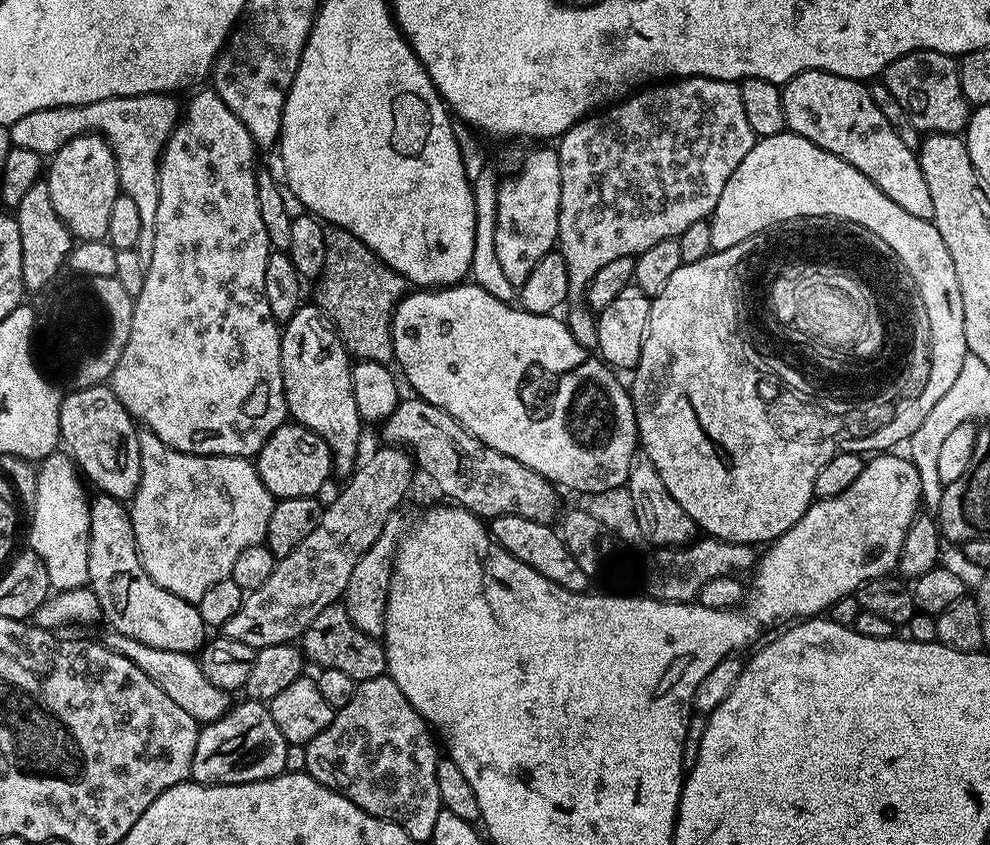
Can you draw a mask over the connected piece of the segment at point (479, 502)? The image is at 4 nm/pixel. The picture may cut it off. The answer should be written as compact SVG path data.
M419 398L401 399L399 406L380 425L385 445L407 450L417 469L436 483L436 488L451 503L481 518L502 514L518 514L531 520L551 521L557 515L557 485L542 474L522 466L518 458L510 458L470 434L446 410Z

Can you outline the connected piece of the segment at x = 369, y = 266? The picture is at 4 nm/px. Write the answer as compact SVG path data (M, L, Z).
M329 227L325 231L326 238L326 263L324 270L318 277L320 285L316 288L315 303L327 314L344 349L349 357L356 360L373 360L379 364L388 364L393 359L392 354L392 315L396 305L400 303L406 292L406 281L403 276L397 274L393 268L376 259L376 255L356 237L353 232L347 232L345 228Z

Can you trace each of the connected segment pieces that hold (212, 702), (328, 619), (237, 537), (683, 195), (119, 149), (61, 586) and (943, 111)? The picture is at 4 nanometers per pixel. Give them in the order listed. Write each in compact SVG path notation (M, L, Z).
M112 634L109 637L106 640L108 647L118 654L130 658L130 662L134 662L134 666L138 666L138 670L142 670L142 674L146 674L146 678L150 678L150 682L162 686L162 690L166 690L166 695L175 704L182 706L182 710L186 710L186 714L190 714L190 718L194 718L201 725L206 725L228 713L229 693L214 686L214 682L210 682L210 678L206 678L202 674L202 666L195 655L178 650L158 650L154 646L146 646L129 636Z
M340 602L326 606L322 614L310 622L302 637L302 651L316 666L337 668L342 670L342 674L350 674L350 678L357 682L383 676L388 667L388 655L384 653L383 643L377 637L362 634L362 630L350 622L350 614L346 614L344 605Z
M147 430L140 432L138 446L140 447L140 481L138 482L138 490L130 501L130 511L136 549L140 551L140 563L143 564L146 574L150 574L150 578L154 578L154 582L158 582L158 586L162 586L162 590L170 590L170 594L174 594L191 604L199 605L202 594L206 594L206 590L210 590L210 586L214 586L214 582L222 582L231 577L234 558L238 558L238 554L242 550L246 550L246 546L263 544L267 541L274 498L270 494L270 490L266 490L262 478L256 473L256 465L251 459L243 456L195 456L194 454L186 454L166 446L166 442L162 442L162 438L158 438Z
M690 76L677 79L675 82L664 82L652 86L649 92L640 92L621 104L613 103L613 108L605 107L605 112L585 115L584 119L569 128L558 140L560 153L560 213L558 214L558 251L568 267L569 293L583 293L591 279L608 262L613 262L623 255L637 257L640 253L650 250L658 242L679 237L681 232L699 220L708 220L716 208L718 198L726 186L726 182L734 174L736 167L746 158L758 137L752 133L750 122L746 122L746 110L742 106L740 86L734 80L711 80L708 76Z
M171 95L119 96L102 102L90 102L69 108L43 108L26 118L18 118L8 128L11 147L21 147L39 154L54 154L61 144L74 136L99 134L107 139L116 158L116 171L120 178L123 195L138 202L138 214L142 217L142 237L150 238L156 232L158 214L158 161L162 142L177 127L181 105L176 105Z
M60 450L53 452L51 456L39 461L38 468L40 468L40 473L36 476L36 501L32 504L32 525L28 528L27 547L32 549L34 554L38 554L38 558L45 563L46 571L49 574L49 582L55 591L65 592L71 588L83 588L88 584L88 535L90 534L90 510L88 509L90 496L84 493L84 488L86 489L85 481L82 479L81 473L78 471L72 457Z
M917 50L900 56L884 67L882 83L920 134L960 134L967 129L970 105L960 89L957 61L947 52Z

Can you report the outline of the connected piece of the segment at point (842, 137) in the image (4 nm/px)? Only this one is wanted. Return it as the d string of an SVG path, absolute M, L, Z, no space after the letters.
M810 70L800 72L783 85L782 95L787 131L814 142L866 174L866 178L898 202L902 210L923 220L932 220L930 190L926 190L926 178L921 174L917 153L902 142L861 81Z

